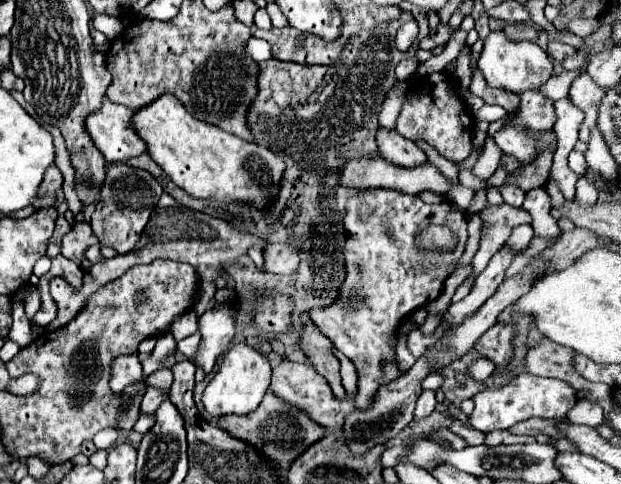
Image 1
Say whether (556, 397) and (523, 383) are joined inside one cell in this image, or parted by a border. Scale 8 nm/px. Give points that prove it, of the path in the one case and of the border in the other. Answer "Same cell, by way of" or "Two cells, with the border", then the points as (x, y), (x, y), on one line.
Same cell, by way of (552, 391)

